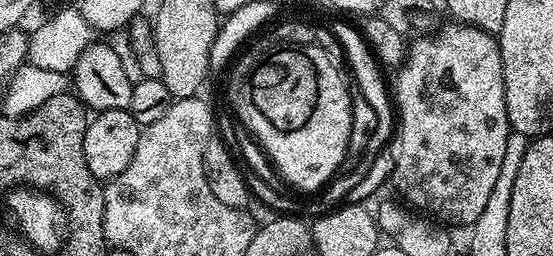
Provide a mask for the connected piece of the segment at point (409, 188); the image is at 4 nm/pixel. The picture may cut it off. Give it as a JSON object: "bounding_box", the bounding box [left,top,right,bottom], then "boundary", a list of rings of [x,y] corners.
{"bounding_box":[393,22,512,226],"boundary":[[[447,22],[434,36],[435,40],[420,42],[415,64],[404,63],[396,71],[400,72],[395,76],[395,88],[393,84],[393,104],[397,109],[399,145],[393,148],[393,185],[412,209],[447,226],[470,226],[477,222],[481,210],[485,210],[485,201],[493,194],[497,174],[501,174],[501,161],[505,159],[507,134],[512,131],[505,106],[503,63],[498,39],[490,32]]]}

